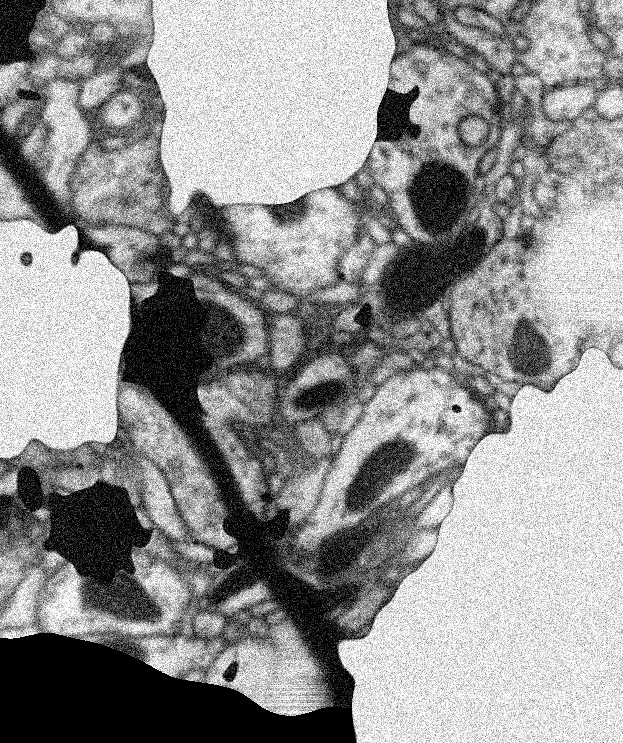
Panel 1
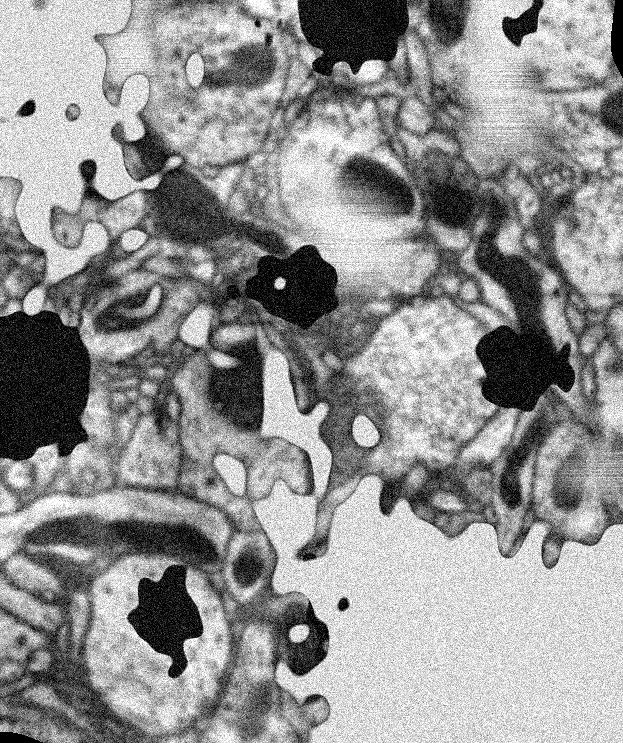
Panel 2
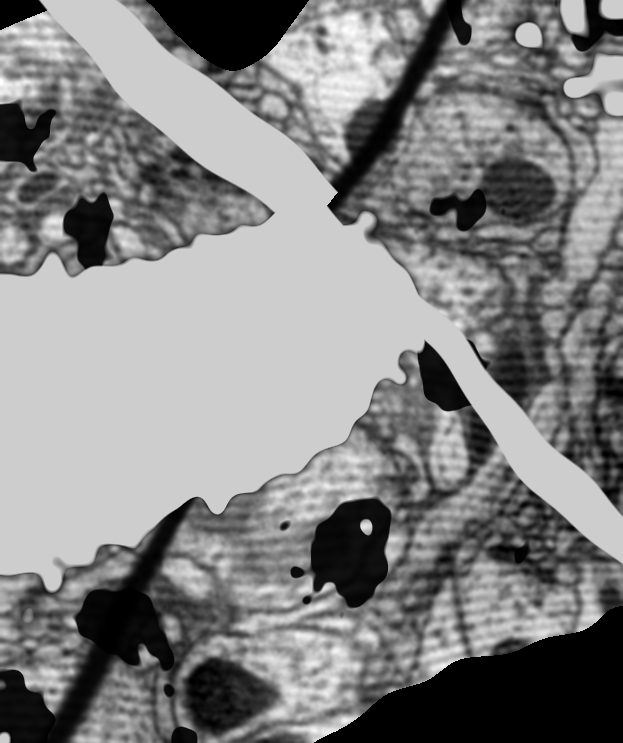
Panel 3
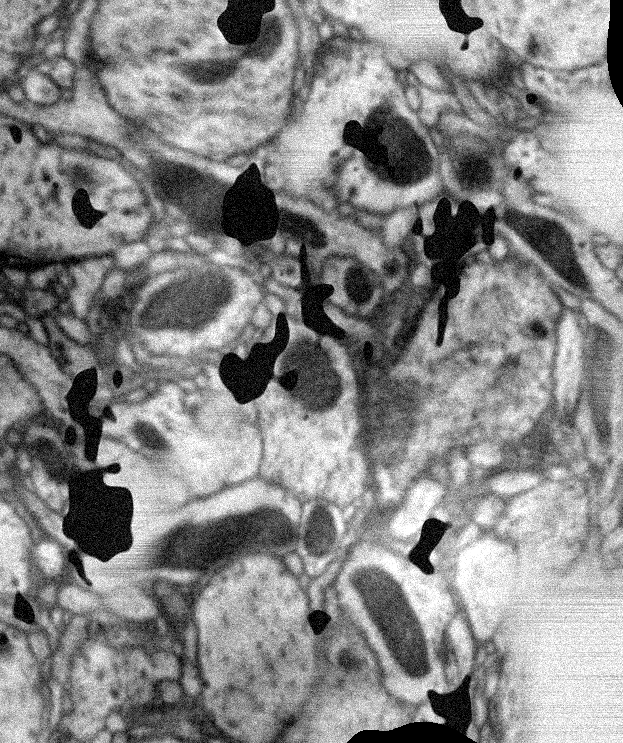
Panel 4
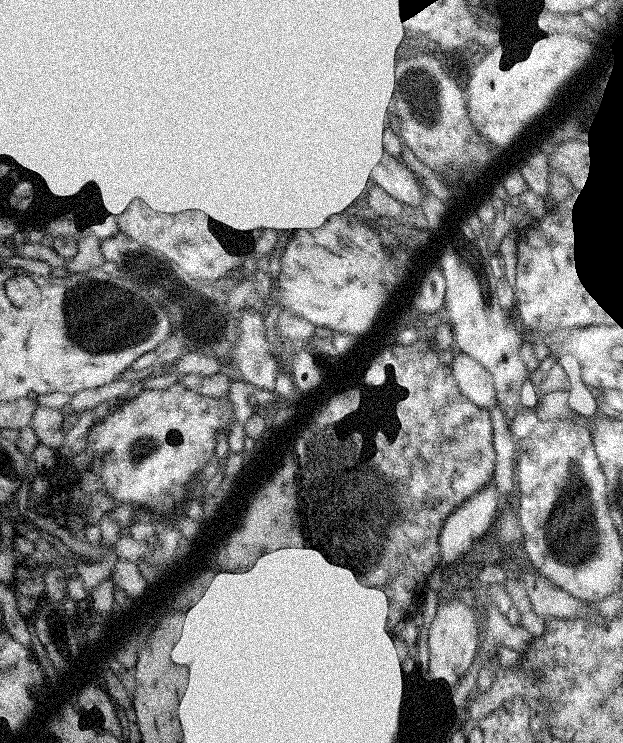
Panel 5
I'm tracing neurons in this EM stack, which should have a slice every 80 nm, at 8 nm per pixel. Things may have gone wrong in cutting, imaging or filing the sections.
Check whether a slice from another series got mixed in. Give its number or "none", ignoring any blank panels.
none

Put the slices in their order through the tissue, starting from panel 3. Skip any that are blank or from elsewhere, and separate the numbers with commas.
3, 5, 1, 2, 4

